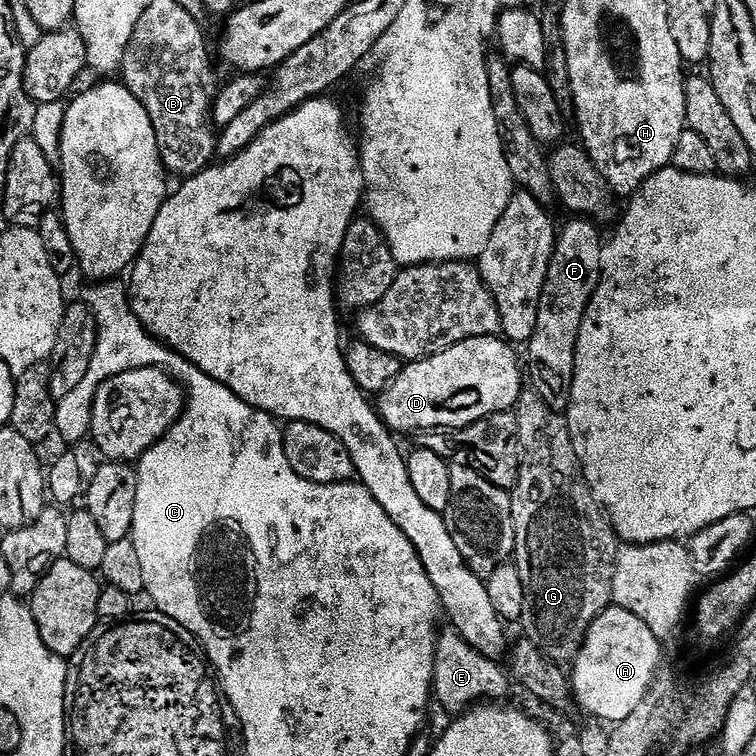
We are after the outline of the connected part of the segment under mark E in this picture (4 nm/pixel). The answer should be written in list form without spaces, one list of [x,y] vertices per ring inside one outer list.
[[[445,630],[439,633],[432,675],[435,703],[440,703],[451,714],[463,714],[481,702],[503,701],[508,684],[509,673],[497,661],[478,654],[478,650],[474,650],[474,646],[467,644],[457,632]]]

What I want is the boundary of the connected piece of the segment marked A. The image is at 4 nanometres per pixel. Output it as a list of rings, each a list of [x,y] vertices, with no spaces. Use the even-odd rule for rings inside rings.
[[[610,606],[590,626],[584,646],[571,665],[575,703],[579,707],[581,704],[590,715],[609,720],[612,726],[630,718],[652,684],[659,656],[660,646],[655,635],[650,634],[650,626],[646,626],[638,614]]]

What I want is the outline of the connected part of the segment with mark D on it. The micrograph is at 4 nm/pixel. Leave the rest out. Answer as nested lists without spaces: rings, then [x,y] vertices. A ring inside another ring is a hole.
[[[499,335],[482,338],[466,338],[446,350],[424,360],[405,363],[391,384],[379,393],[378,411],[384,425],[393,434],[416,432],[423,434],[433,430],[455,430],[478,422],[495,412],[515,409],[522,391],[522,360],[516,357],[517,349]]]

